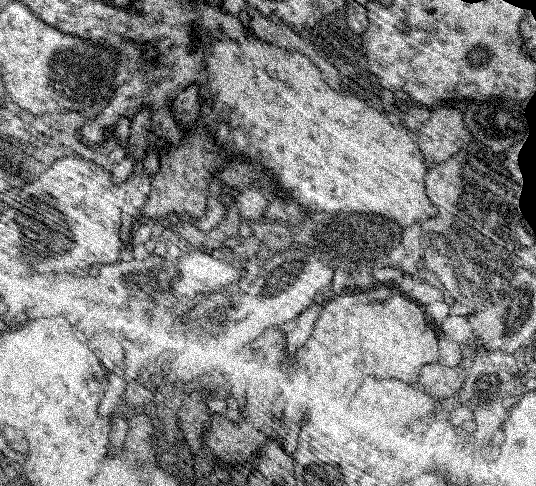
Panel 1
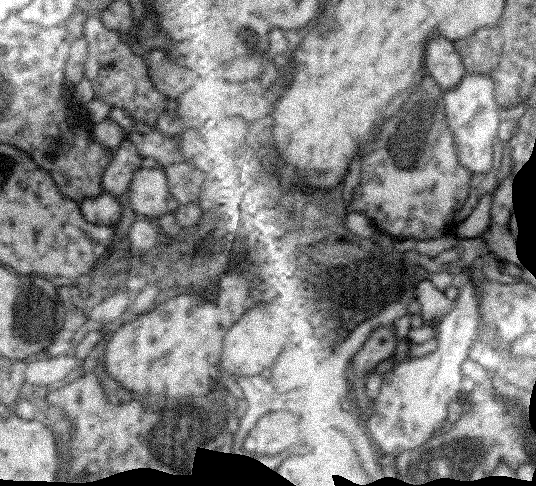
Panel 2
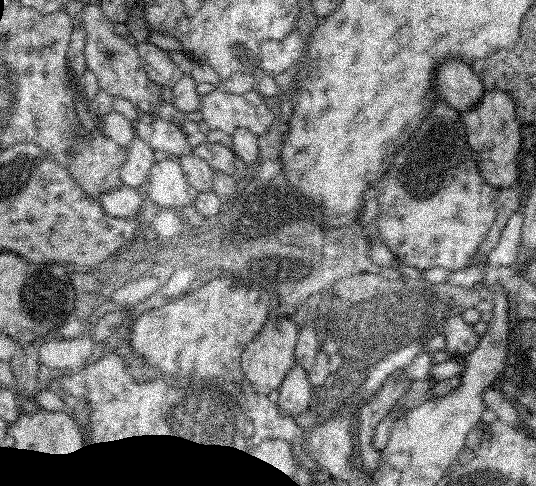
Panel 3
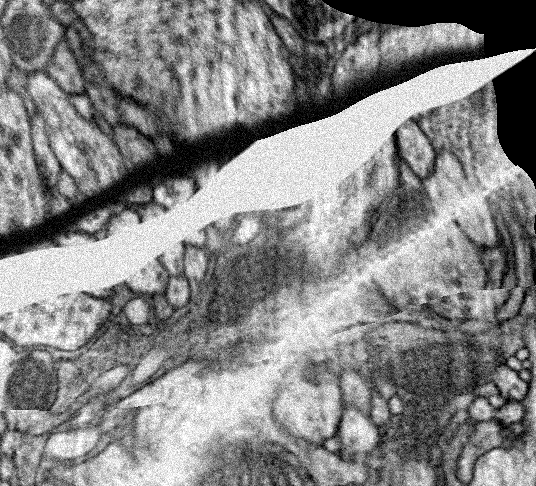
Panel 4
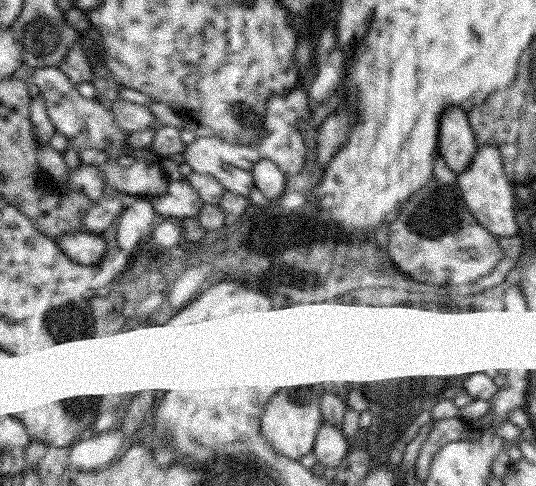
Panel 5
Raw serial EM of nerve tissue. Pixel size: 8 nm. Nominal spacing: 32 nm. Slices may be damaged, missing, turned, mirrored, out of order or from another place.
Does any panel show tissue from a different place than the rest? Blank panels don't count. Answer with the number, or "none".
1

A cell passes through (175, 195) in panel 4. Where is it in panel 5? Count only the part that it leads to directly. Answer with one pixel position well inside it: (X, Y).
(234, 179)

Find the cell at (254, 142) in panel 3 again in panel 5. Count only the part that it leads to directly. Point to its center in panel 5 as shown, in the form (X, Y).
(269, 175)

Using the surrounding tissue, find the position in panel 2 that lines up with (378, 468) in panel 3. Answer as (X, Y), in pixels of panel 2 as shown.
(372, 414)

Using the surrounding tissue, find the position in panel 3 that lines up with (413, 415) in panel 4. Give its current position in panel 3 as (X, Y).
(347, 376)

